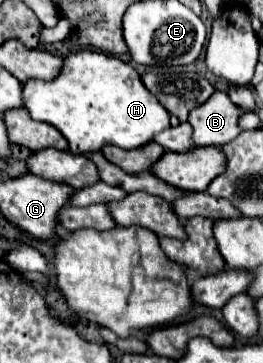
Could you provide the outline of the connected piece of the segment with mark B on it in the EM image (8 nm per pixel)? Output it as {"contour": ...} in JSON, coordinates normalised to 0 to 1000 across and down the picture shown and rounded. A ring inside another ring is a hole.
{"contour":[[[817,251],[795,278],[719,311],[734,394],[749,405],[840,405],[886,388],[916,366],[901,350],[909,317],[916,300],[894,295],[856,256]]]}

